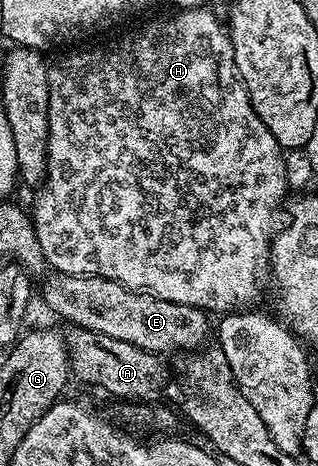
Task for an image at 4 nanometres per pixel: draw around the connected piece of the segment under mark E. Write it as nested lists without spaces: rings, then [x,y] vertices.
[[[50,272],[45,275],[46,283],[42,286],[42,298],[46,306],[54,314],[59,314],[64,321],[74,326],[83,326],[86,330],[100,332],[104,336],[112,336],[116,340],[124,340],[150,354],[166,356],[169,350],[177,352],[194,352],[203,345],[206,337],[211,337],[212,322],[208,319],[207,311],[197,310],[194,306],[176,304],[172,300],[158,298],[155,294],[147,294],[140,290],[131,290],[107,278],[97,278],[95,274],[60,274]]]

